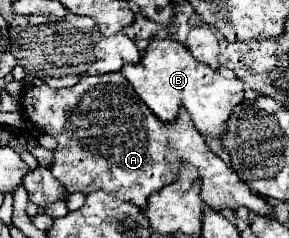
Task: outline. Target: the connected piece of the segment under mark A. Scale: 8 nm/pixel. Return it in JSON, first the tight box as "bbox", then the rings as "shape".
{"bbox":[21,73,273,217],"shape":[[[121,73],[83,77],[71,89],[53,89],[45,83],[29,87],[23,95],[21,111],[43,133],[57,139],[59,145],[53,151],[51,173],[65,185],[67,193],[81,191],[89,195],[103,189],[143,209],[149,195],[179,177],[181,163],[191,163],[203,181],[201,197],[209,209],[237,211],[245,207],[253,213],[273,217],[271,205],[207,147],[185,109],[181,109],[177,121],[161,123]]]}

